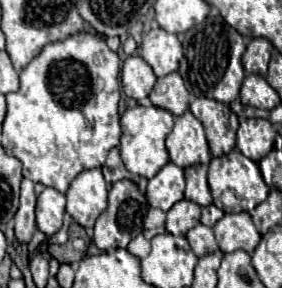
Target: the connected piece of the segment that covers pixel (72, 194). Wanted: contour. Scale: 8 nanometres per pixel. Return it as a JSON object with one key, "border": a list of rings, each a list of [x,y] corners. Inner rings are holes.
{"border":[[[101,168],[81,172],[67,190],[67,212],[91,234],[95,220],[105,210],[107,210],[107,182],[101,174]]]}

